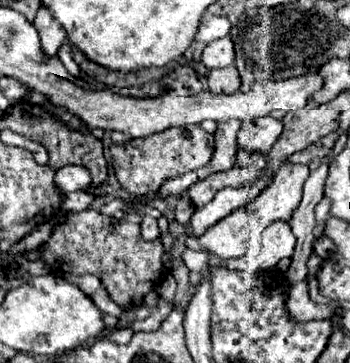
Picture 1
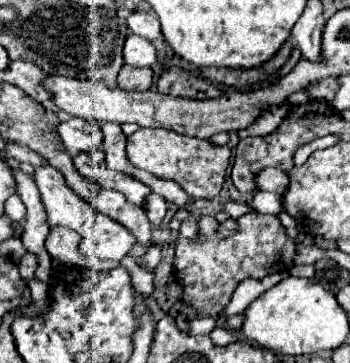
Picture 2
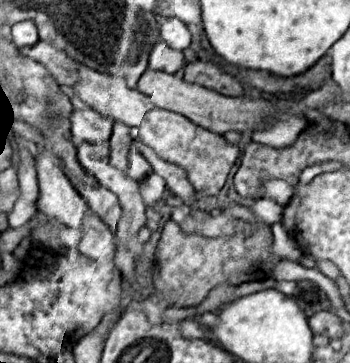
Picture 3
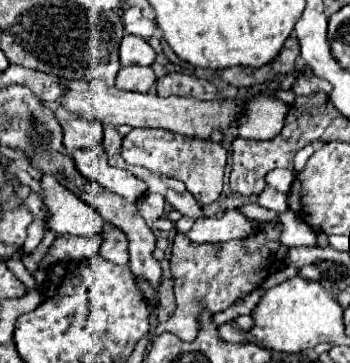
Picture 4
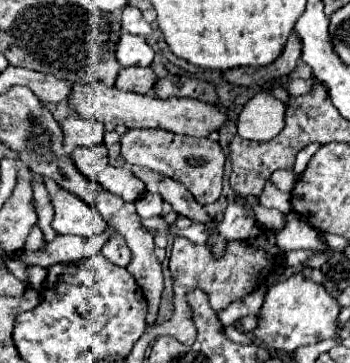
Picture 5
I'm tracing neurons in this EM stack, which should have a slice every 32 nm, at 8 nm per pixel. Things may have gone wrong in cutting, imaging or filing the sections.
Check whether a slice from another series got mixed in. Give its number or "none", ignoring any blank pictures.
none

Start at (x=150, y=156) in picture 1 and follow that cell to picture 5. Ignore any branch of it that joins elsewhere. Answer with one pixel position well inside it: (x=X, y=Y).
(x=165, y=152)

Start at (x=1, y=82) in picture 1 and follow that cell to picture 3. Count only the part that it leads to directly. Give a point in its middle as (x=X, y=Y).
(x=346, y=113)

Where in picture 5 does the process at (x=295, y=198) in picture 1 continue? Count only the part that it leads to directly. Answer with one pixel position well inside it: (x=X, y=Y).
(x=72, y=217)

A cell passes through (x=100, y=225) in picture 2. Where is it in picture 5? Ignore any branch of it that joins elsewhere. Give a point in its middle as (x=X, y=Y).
(x=117, y=252)

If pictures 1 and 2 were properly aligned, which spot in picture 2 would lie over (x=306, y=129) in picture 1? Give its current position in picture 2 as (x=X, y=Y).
(x=34, y=131)

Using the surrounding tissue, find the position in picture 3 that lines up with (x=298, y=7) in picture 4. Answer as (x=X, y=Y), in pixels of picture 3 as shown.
(x=340, y=28)

